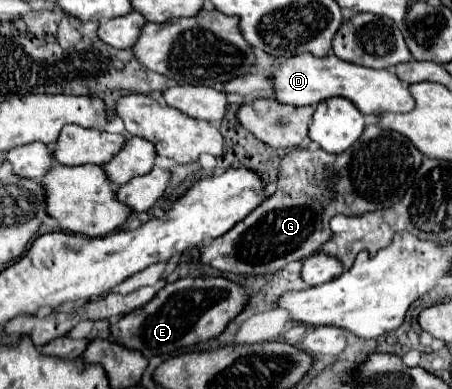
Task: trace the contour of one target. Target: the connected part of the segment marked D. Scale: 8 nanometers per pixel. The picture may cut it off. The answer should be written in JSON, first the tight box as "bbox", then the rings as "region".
{"bbox":[273,53,415,117],"region":[[[309,53],[279,59],[279,69],[273,73],[275,99],[289,105],[313,105],[329,97],[345,97],[363,115],[379,117],[383,113],[409,113],[415,107],[415,101],[409,93],[409,87],[395,75],[385,69],[361,67],[355,63],[341,61],[335,55],[327,57],[309,57]]]}

